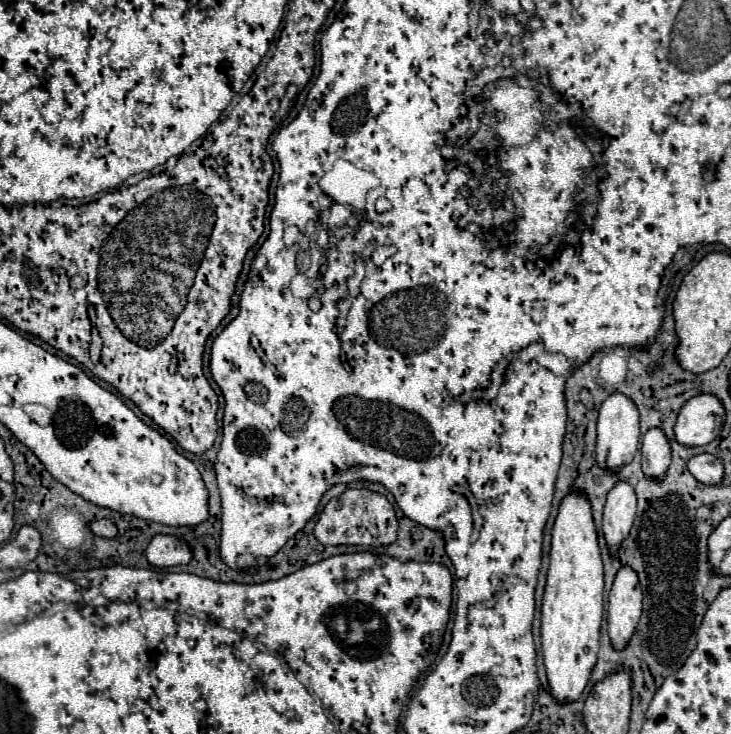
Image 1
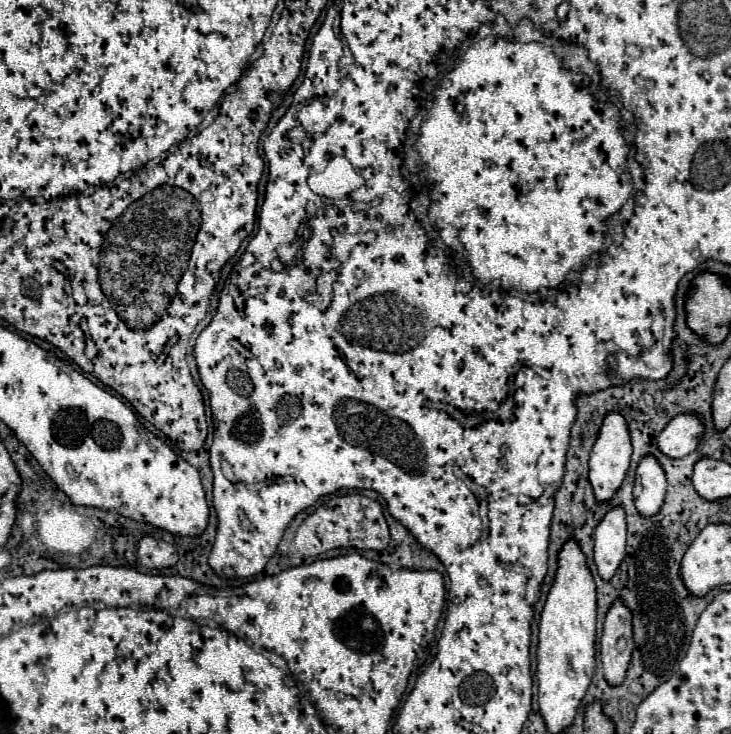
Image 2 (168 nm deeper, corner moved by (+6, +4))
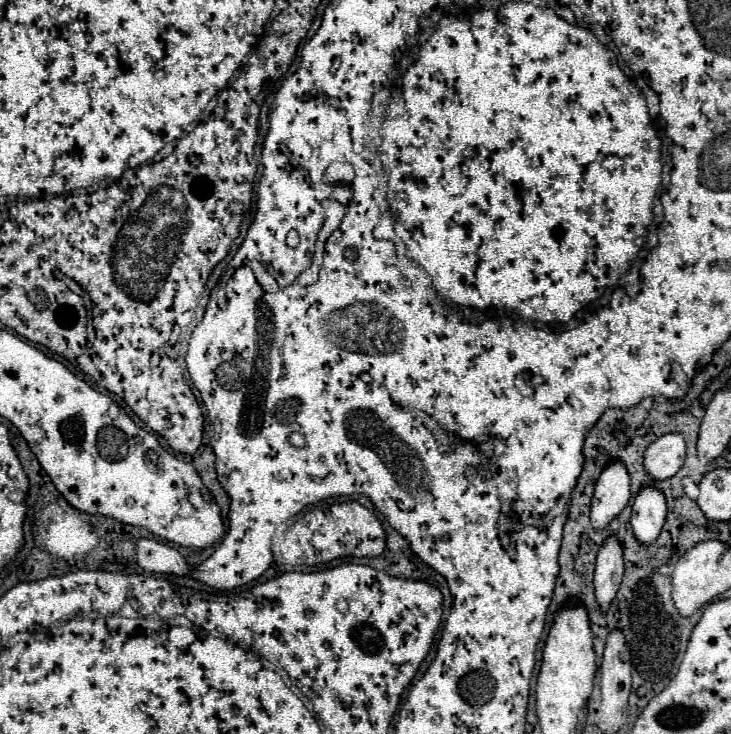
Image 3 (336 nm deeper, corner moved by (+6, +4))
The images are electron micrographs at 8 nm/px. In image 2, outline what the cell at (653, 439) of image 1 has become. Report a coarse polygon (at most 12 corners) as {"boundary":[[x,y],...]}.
{"boundary":[[654,456],[636,470],[634,504],[656,516],[664,504],[666,476]]}

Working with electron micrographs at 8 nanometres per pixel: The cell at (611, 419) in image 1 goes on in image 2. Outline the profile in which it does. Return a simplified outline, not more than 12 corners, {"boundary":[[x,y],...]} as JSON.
{"boundary":[[610,412],[590,454],[590,484],[610,502],[630,466],[626,420]]}

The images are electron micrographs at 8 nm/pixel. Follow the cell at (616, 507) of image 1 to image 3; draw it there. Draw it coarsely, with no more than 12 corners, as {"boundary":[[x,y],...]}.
{"boundary":[[610,534],[596,556],[594,590],[606,612],[624,574],[622,546]]}

